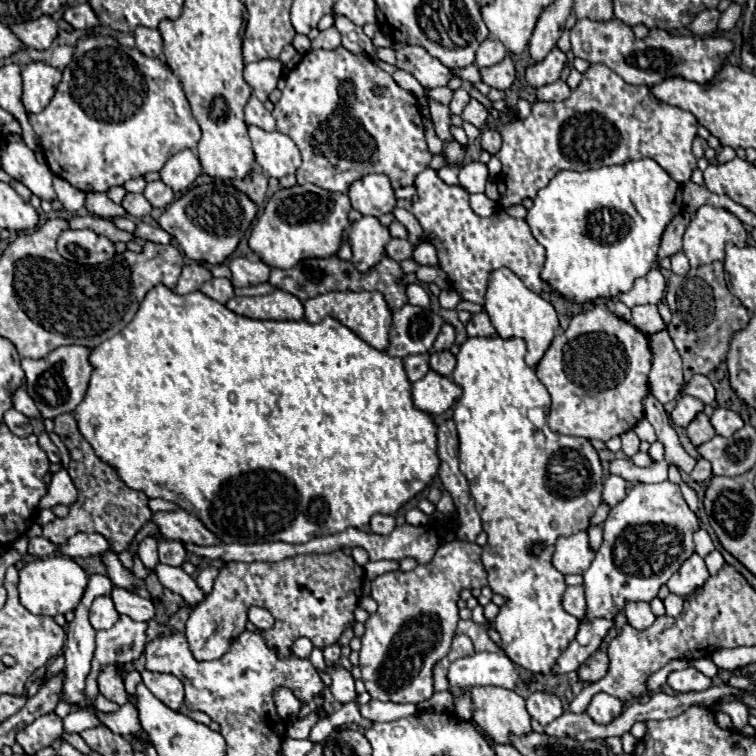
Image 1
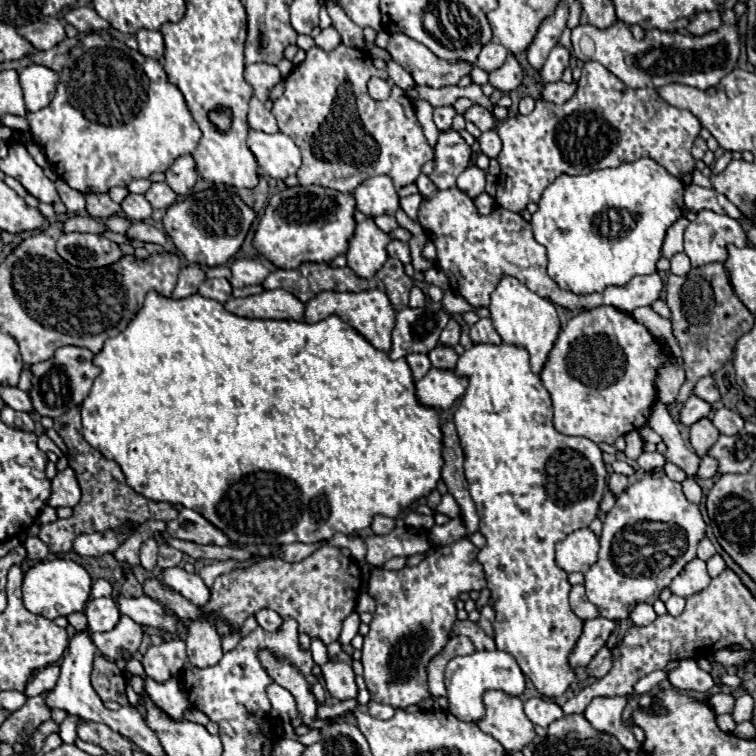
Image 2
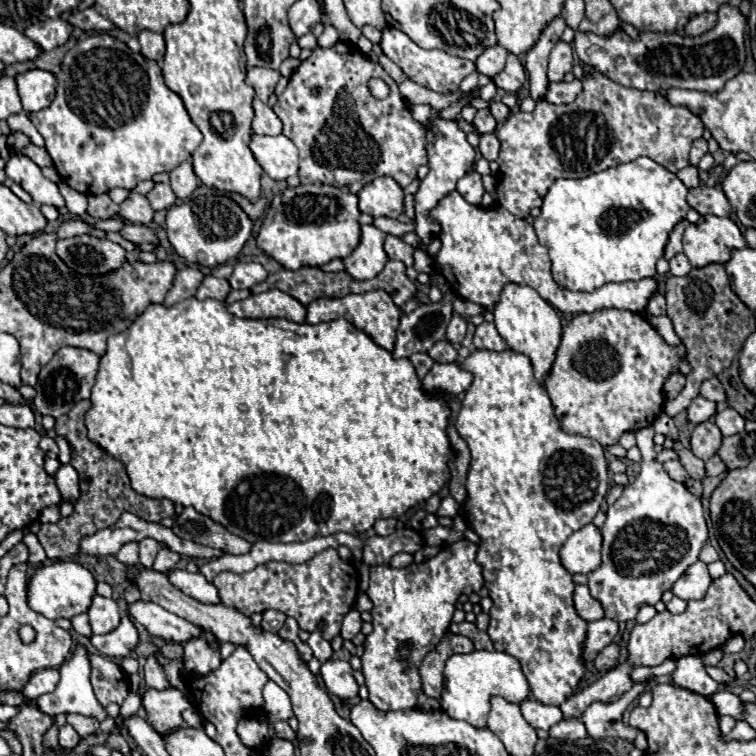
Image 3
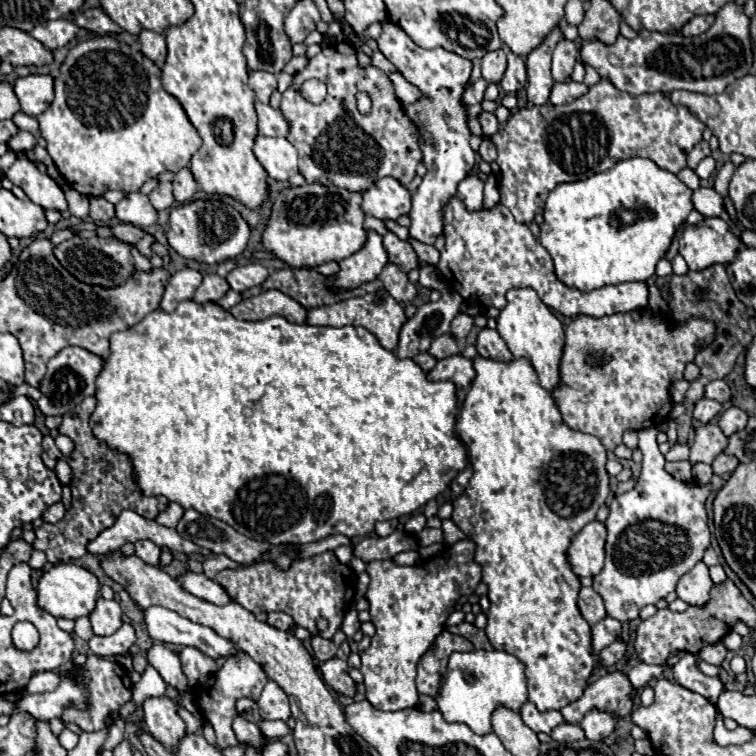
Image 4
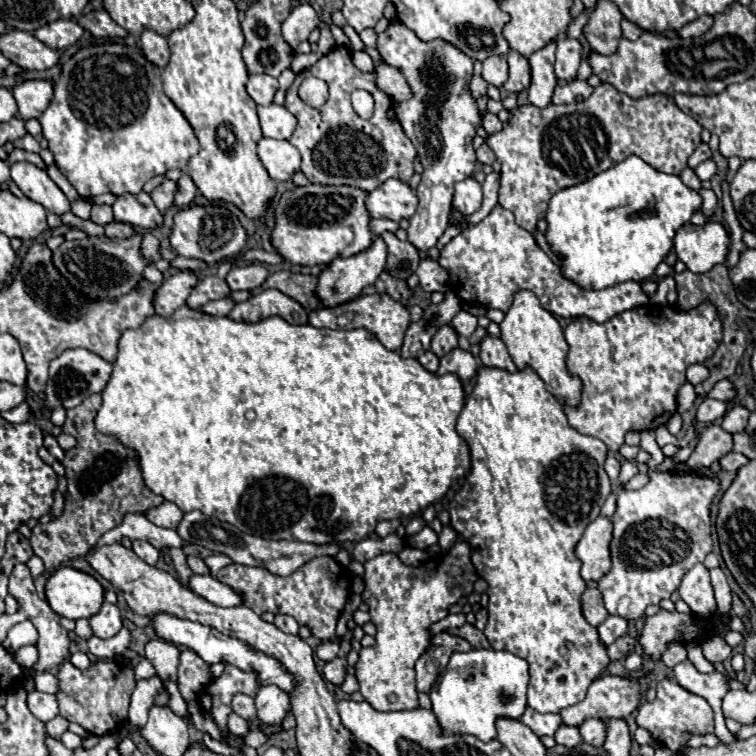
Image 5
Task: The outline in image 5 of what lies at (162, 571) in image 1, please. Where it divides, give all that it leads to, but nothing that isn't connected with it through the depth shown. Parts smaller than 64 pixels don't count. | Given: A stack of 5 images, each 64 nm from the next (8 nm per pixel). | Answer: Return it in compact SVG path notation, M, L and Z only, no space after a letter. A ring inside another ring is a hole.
M192 576L190 590L216 606L234 608L234 606L244 604L244 598L240 596L240 592L228 588L228 584L216 580L214 576Z

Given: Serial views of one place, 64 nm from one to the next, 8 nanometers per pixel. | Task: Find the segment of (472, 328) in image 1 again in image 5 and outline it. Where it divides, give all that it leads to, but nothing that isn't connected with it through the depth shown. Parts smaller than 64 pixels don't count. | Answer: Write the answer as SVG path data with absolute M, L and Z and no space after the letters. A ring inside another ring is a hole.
M486 336L480 342L480 360L486 368L504 368L506 372L516 372L518 370L500 338Z

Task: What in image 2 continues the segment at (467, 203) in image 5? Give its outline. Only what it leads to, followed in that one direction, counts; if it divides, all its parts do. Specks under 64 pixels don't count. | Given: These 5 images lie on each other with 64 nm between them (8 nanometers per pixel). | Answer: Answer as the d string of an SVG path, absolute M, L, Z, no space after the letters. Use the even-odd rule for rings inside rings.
M468 166L460 176L458 176L458 188L468 194L472 200L484 192L484 172L476 166Z

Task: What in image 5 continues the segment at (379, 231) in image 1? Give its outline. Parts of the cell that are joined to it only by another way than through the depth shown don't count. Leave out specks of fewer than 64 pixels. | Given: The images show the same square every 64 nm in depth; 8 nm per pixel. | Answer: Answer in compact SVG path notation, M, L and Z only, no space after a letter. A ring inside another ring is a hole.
M376 238L372 246L360 254L354 254L350 258L334 258L320 270L314 288L314 294L320 300L320 308L336 308L340 304L346 304L348 300L360 298L362 290L374 284L376 278L384 272L384 266L386 266L386 244L382 242L382 238Z

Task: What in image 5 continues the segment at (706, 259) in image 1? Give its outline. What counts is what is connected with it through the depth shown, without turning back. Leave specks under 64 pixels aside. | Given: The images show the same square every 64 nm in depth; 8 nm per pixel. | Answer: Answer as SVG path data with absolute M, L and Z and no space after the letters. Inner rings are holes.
M688 222L676 232L674 250L690 272L704 274L724 262L728 242L728 232L722 224L706 222L704 226L694 226Z

